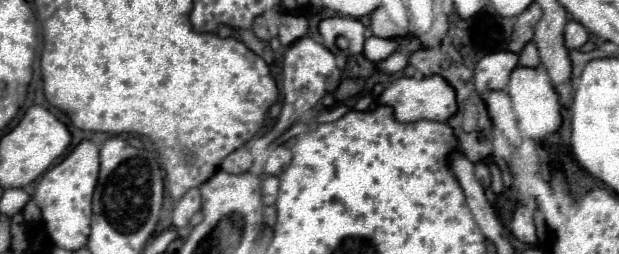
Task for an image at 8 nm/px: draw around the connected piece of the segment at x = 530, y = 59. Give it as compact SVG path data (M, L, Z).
M530 42L524 46L524 50L520 52L520 66L526 68L536 68L540 64L540 56L538 56L538 48Z

